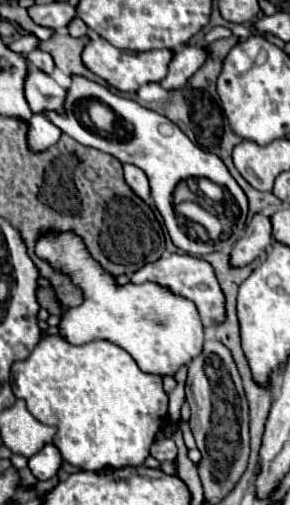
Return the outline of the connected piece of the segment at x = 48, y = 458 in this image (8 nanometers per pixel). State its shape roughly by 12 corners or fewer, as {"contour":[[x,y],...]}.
{"contour":[[52,443],[28,459],[36,479],[46,481],[58,473],[62,455]]}

